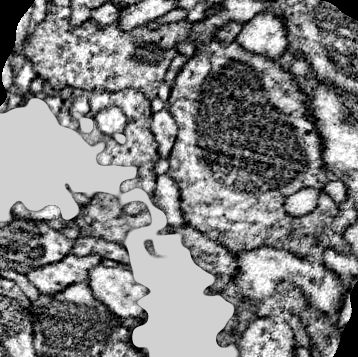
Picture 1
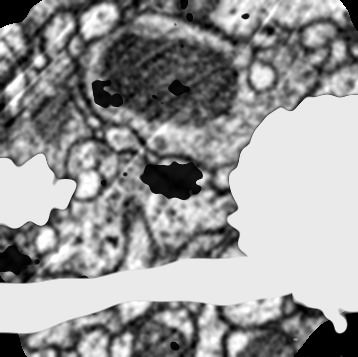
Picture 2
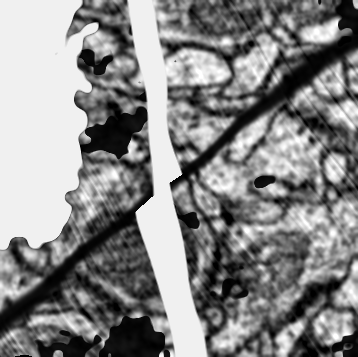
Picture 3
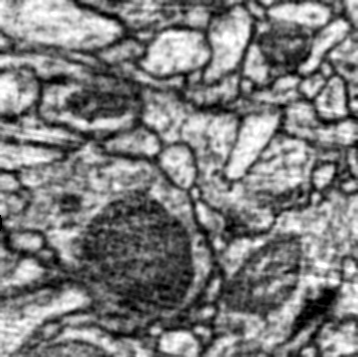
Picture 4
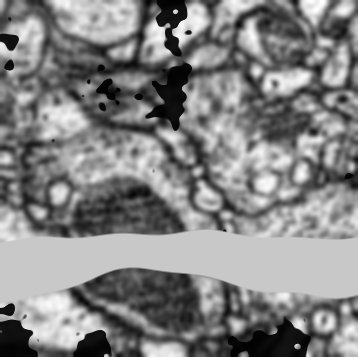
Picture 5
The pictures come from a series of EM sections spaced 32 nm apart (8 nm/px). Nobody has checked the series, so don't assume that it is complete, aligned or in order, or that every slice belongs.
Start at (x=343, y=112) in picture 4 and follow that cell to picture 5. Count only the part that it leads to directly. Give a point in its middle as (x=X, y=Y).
(x=335, y=74)

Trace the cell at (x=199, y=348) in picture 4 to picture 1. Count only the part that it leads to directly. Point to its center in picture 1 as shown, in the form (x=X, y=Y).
(x=263, y=32)

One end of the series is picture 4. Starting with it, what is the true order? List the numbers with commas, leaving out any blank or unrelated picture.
4, 3, 2, 1, 5

